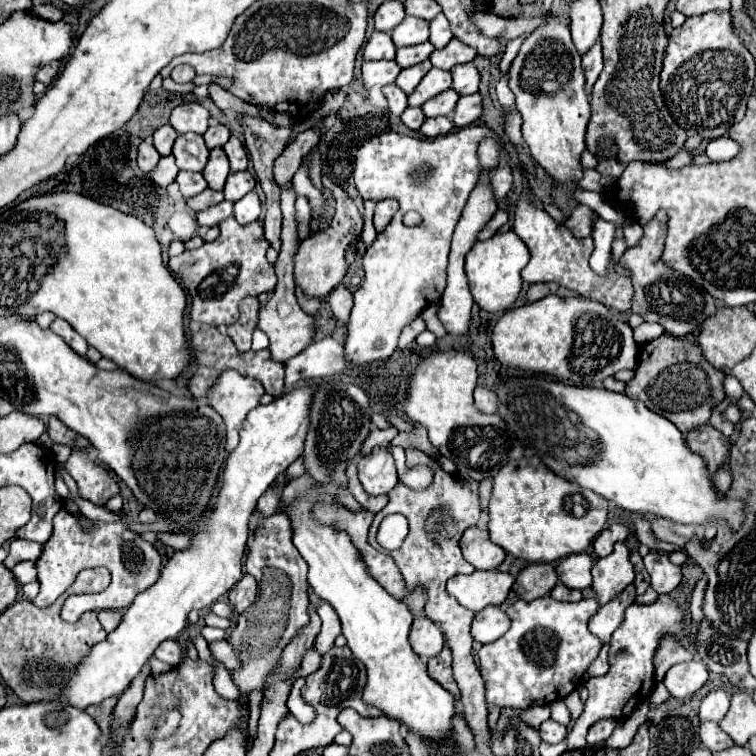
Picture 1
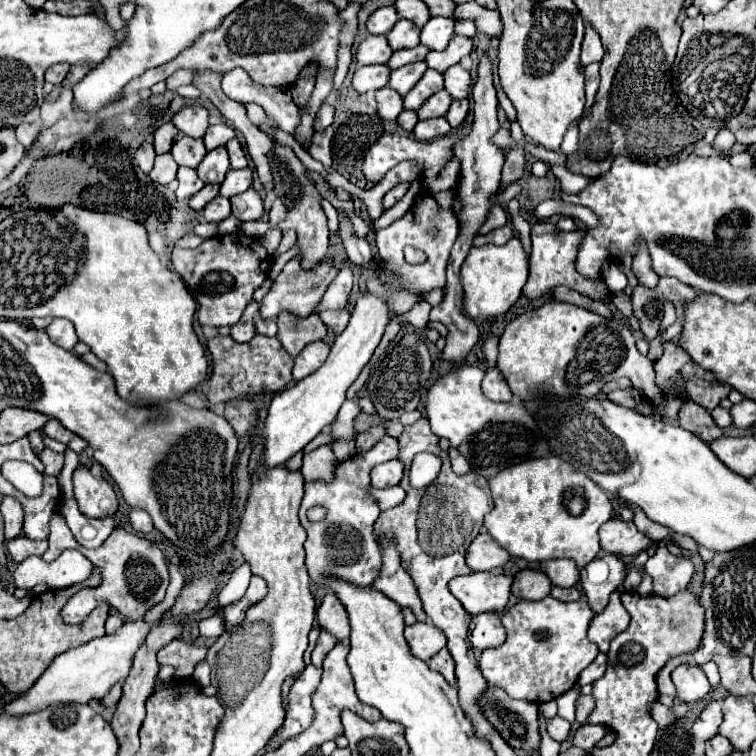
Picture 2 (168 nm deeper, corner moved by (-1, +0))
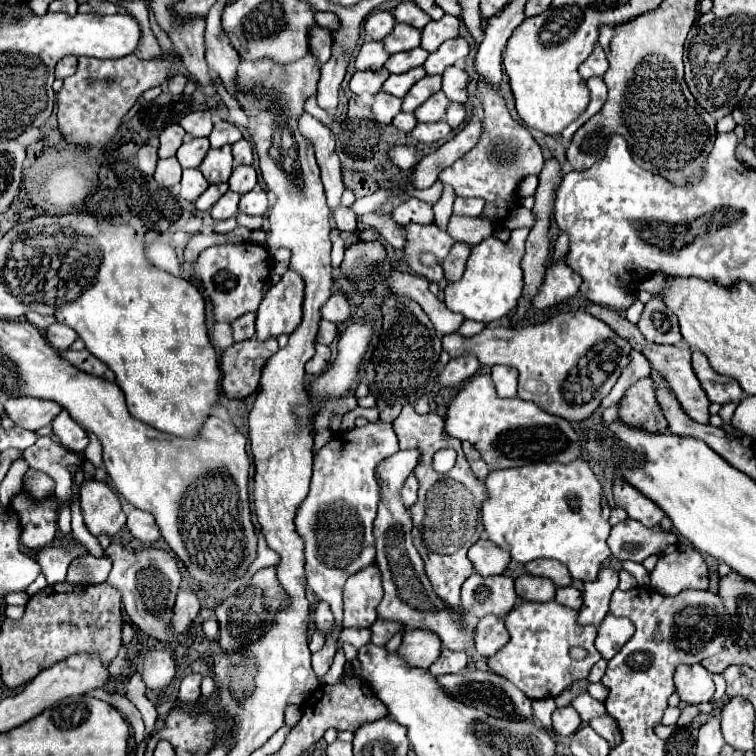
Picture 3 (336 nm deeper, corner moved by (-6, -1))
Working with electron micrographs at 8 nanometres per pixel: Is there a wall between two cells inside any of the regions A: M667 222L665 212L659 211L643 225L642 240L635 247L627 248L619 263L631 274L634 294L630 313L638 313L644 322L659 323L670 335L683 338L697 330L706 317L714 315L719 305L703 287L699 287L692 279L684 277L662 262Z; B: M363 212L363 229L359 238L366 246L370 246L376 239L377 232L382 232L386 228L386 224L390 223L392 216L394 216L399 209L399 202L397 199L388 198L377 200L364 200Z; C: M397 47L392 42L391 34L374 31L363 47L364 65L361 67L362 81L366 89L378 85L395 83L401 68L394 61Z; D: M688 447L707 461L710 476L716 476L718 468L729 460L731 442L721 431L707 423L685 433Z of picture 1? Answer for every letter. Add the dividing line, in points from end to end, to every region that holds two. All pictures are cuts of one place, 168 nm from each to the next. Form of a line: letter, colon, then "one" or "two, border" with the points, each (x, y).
A: one
B: two, border (377, 202), (372, 216), (376, 232)
C: two, border (393, 60), (378, 59), (365, 61)
D: one

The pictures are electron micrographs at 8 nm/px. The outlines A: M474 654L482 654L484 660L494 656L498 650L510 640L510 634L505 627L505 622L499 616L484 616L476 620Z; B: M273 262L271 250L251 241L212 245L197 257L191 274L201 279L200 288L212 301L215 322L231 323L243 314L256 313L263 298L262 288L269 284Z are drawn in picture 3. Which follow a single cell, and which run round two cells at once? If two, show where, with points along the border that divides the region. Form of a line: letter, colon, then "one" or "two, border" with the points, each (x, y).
A: one
B: one

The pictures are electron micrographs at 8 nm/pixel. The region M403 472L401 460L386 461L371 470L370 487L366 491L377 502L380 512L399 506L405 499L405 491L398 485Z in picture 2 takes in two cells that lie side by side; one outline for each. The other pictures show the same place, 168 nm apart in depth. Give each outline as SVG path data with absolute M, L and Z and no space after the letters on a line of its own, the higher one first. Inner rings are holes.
M401 460L380 463L370 472L370 486L376 489L387 489L398 485L403 477L404 466Z
M399 485L387 487L387 489L376 489L370 486L366 491L377 502L380 512L399 506L405 499L405 491Z

